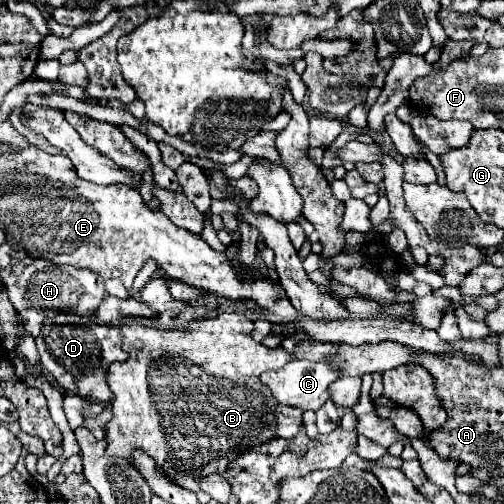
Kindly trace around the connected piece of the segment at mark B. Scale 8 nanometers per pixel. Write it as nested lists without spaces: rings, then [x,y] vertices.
[[[219,313],[215,315],[215,318],[207,316],[207,318],[201,318],[201,320],[193,320],[187,326],[177,328],[177,330],[161,330],[161,328],[145,326],[145,324],[139,324],[139,322],[121,324],[123,348],[129,354],[129,358],[125,362],[117,362],[117,364],[109,366],[109,386],[111,386],[111,392],[115,394],[115,398],[111,402],[113,418],[107,424],[107,454],[109,456],[121,456],[121,458],[125,458],[131,464],[133,452],[135,450],[143,450],[147,456],[151,456],[155,460],[155,466],[163,472],[163,476],[167,476],[171,482],[175,480],[175,484],[179,484],[181,488],[187,488],[187,490],[195,492],[195,486],[201,482],[203,476],[213,474],[213,472],[221,474],[223,470],[227,470],[227,464],[231,462],[231,458],[249,452],[247,450],[249,446],[263,444],[263,442],[269,442],[269,440],[277,438],[275,436],[275,424],[277,424],[275,408],[277,408],[277,400],[273,400],[273,394],[271,394],[269,386],[265,386],[261,382],[261,374],[267,372],[267,370],[277,370],[277,368],[285,366],[291,360],[291,356],[281,346],[279,348],[267,348],[261,342],[257,342],[253,338],[253,334],[251,334],[253,328],[254,323],[251,320],[244,314],[236,313]]]

